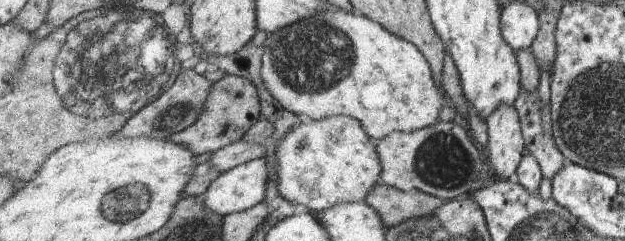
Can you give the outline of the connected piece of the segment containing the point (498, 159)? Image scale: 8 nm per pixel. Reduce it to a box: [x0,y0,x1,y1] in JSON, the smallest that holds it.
[483,105,527,179]

